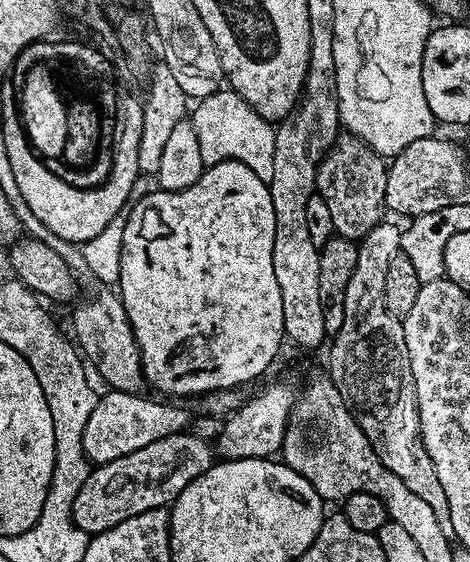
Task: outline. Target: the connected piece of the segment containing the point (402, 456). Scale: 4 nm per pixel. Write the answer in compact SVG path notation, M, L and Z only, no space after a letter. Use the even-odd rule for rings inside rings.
M381 222L358 241L358 262L350 274L350 282L346 282L346 302L342 326L331 337L332 349L328 352L328 368L326 374L338 386L338 394L346 402L352 417L362 426L362 434L370 442L374 454L390 470L390 474L398 474L410 494L418 494L434 510L434 518L438 518L438 526L442 526L442 534L454 537L454 526L450 522L450 506L446 502L446 490L442 490L442 482L438 482L438 470L434 470L434 462L430 462L430 454L426 454L426 446L420 437L420 415L418 414L418 398L414 386L414 374L410 370L410 358L406 350L404 325L397 317L388 313L384 304L386 294L386 266L390 266L390 258L401 251L399 224Z

